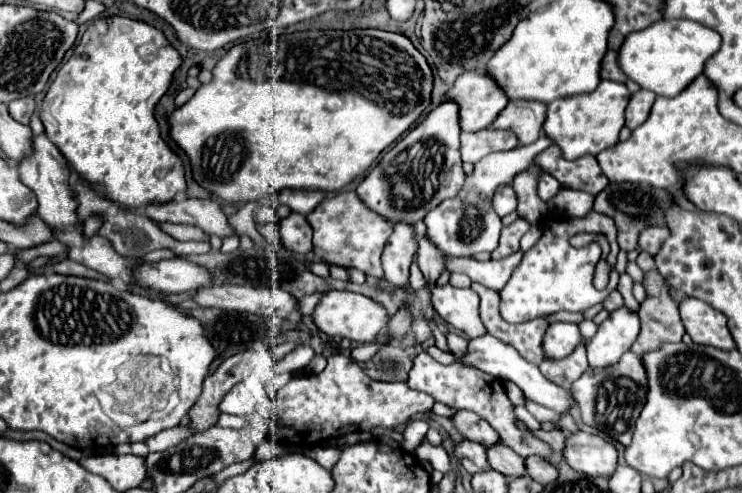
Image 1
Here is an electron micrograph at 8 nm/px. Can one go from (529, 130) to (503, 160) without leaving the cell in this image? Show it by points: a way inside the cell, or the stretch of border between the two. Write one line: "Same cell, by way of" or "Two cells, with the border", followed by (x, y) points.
Two cells, with the border (520, 146), (531, 145), (532, 143), (534, 143), (534, 141), (537, 141), (540, 138), (541, 134), (543, 134)

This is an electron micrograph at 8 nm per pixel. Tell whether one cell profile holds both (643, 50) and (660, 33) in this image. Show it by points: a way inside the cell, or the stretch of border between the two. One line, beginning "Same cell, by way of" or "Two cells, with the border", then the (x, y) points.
Same cell, by way of (646, 44)

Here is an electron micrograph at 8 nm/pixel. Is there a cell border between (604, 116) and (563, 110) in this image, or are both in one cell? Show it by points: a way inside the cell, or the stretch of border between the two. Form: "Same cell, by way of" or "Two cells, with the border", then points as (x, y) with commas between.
Same cell, by way of (596, 120), (575, 129)

